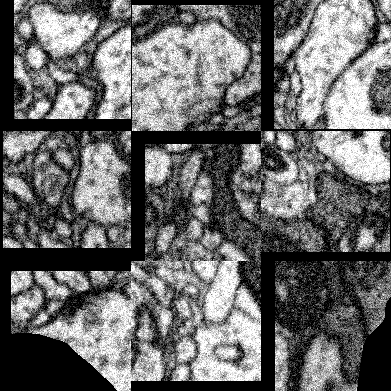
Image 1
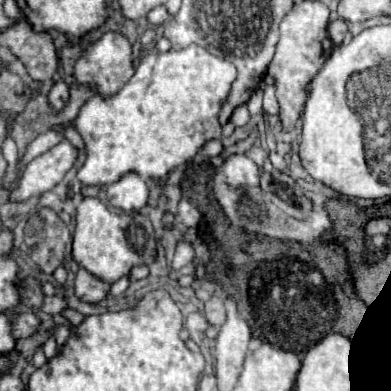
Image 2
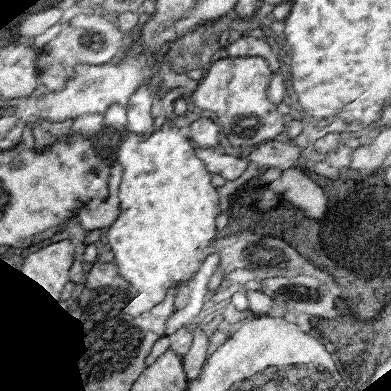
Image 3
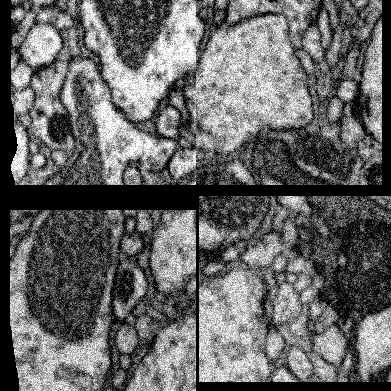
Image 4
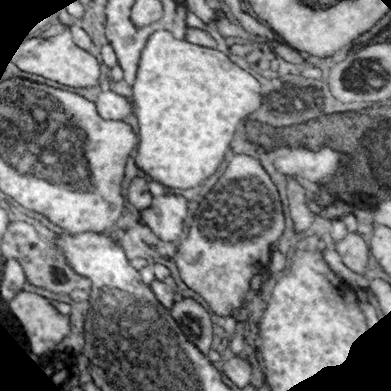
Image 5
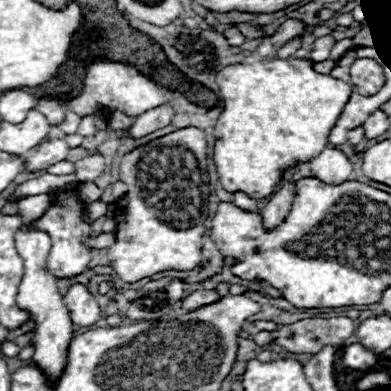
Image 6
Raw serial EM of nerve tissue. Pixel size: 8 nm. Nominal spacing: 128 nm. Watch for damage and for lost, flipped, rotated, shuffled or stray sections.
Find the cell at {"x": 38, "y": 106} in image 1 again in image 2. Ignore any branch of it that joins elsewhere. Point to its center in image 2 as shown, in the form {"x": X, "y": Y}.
{"x": 49, "y": 140}

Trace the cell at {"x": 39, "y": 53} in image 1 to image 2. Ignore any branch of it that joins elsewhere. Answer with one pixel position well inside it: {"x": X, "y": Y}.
{"x": 10, "y": 150}

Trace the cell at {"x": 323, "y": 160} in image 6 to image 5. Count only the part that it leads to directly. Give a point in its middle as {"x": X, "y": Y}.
{"x": 111, "y": 106}

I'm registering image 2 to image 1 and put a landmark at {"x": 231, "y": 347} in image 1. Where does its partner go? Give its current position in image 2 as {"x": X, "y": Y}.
{"x": 248, "y": 381}

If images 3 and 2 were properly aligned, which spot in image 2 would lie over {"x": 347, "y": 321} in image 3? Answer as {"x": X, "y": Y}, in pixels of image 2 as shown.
{"x": 357, "y": 232}

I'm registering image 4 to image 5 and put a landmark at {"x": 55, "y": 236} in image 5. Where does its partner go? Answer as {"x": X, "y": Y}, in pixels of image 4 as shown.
{"x": 87, "y": 95}

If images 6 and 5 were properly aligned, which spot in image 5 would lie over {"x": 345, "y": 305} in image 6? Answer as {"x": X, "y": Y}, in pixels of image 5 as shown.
{"x": 30, "y": 208}

